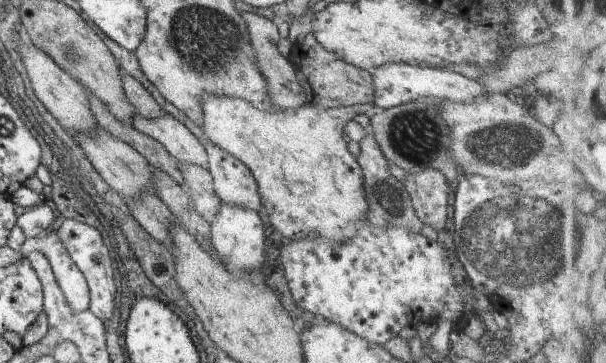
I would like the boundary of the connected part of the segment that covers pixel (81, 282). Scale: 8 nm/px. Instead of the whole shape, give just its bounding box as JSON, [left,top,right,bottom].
[24,229,90,313]

